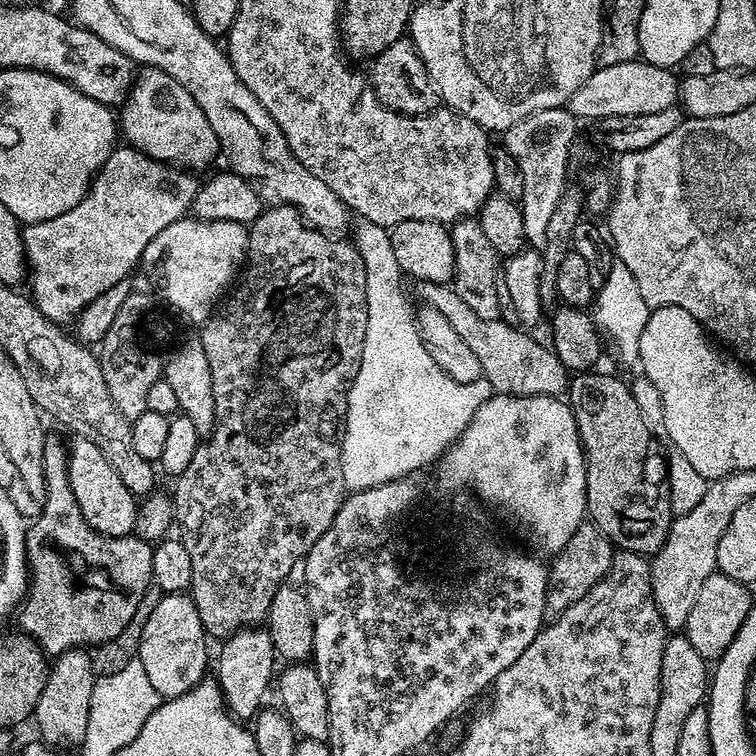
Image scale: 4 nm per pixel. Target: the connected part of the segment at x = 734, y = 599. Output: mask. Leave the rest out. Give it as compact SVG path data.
M718 570L712 572L706 582L702 582L702 590L698 590L698 598L686 618L682 635L691 642L694 650L698 650L698 654L702 654L704 660L719 660L721 654L730 646L730 642L734 642L738 630L742 630L746 616L754 607L754 600L748 592L751 592L749 585L734 582L734 578L726 578L726 574Z

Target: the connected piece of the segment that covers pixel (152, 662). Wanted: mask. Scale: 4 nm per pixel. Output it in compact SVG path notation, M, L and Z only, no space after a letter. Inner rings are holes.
M184 592L161 595L158 606L154 606L150 618L146 618L146 626L142 626L138 657L142 670L146 670L146 678L150 678L150 686L154 686L161 698L186 694L205 679L204 671L210 668L208 643L209 637L202 626L202 618L198 618L198 606L194 606L191 595Z

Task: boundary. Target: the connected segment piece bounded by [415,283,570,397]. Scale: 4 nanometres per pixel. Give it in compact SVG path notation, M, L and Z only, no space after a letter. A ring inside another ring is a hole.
M448 284L415 285L416 292L424 299L427 307L438 310L454 331L474 350L478 357L483 379L490 382L493 393L502 396L559 396L568 390L570 373L568 367L557 358L547 343L539 344L532 336L527 336L519 327L507 324L504 320L478 318L462 298L458 298L455 288Z

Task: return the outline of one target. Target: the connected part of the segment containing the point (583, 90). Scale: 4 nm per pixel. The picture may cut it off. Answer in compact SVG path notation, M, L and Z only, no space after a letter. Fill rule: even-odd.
M637 58L630 62L618 62L618 66L600 66L574 90L567 102L567 109L577 121L599 122L611 116L633 116L634 114L655 114L677 103L680 94L680 80L675 71L644 63Z

